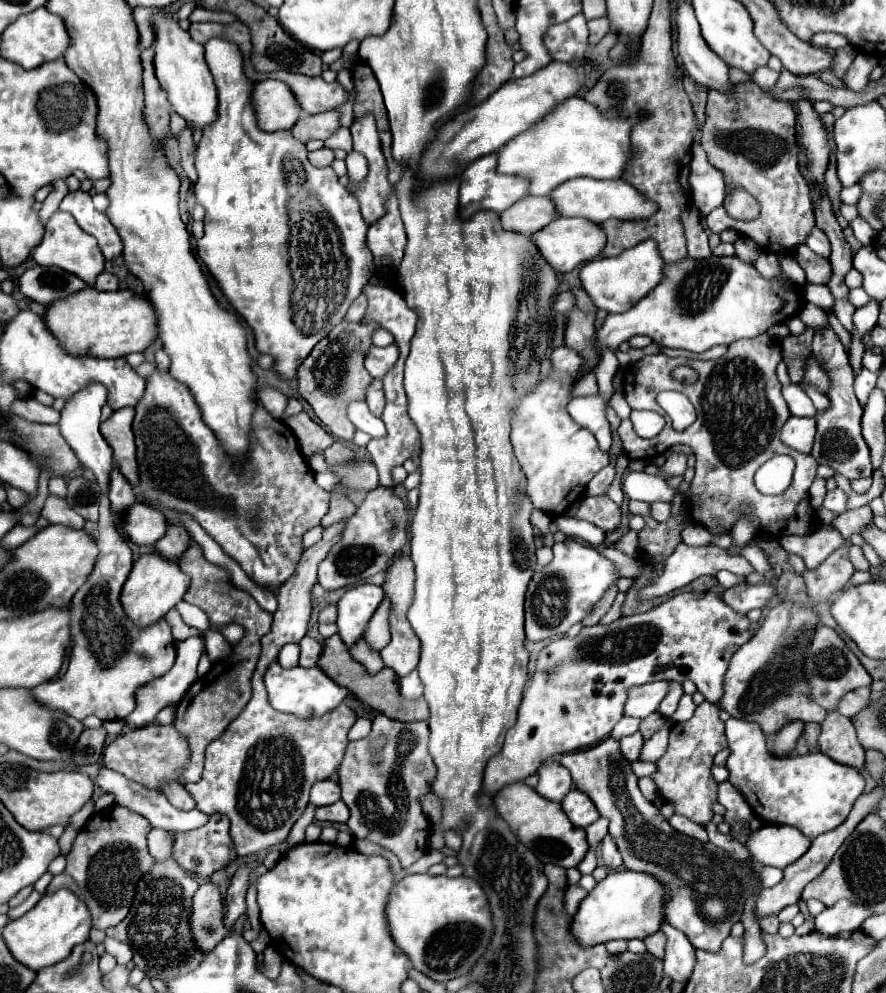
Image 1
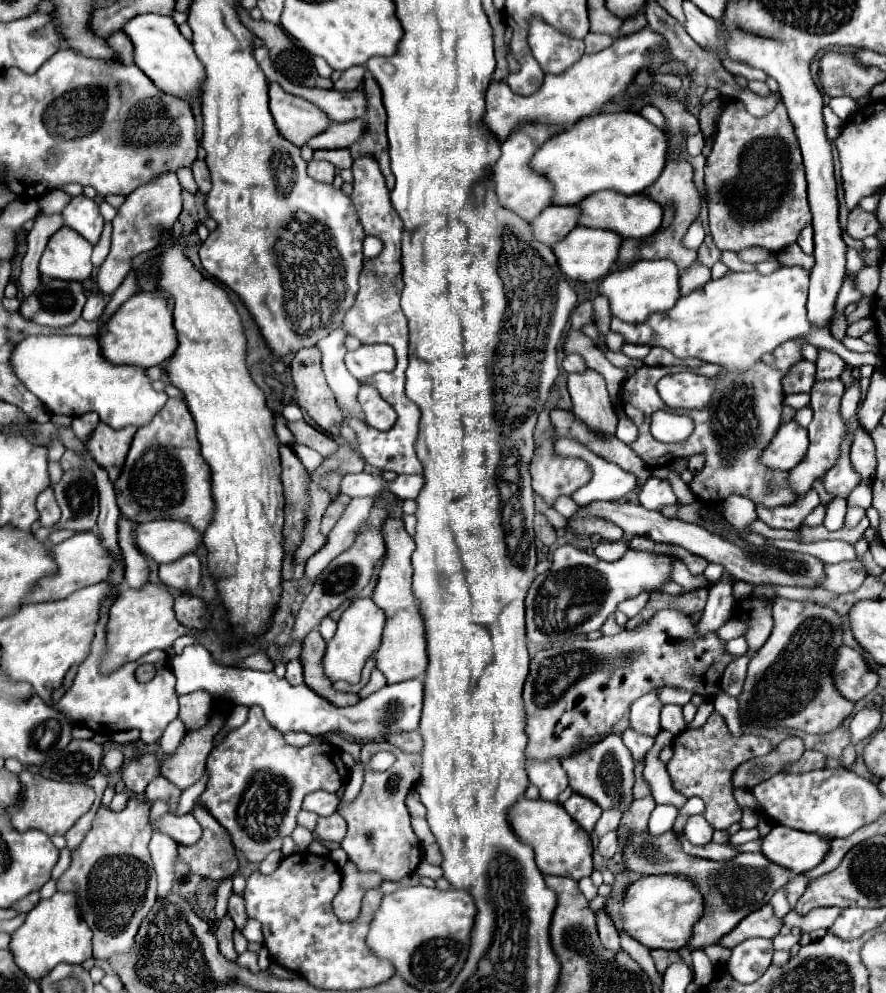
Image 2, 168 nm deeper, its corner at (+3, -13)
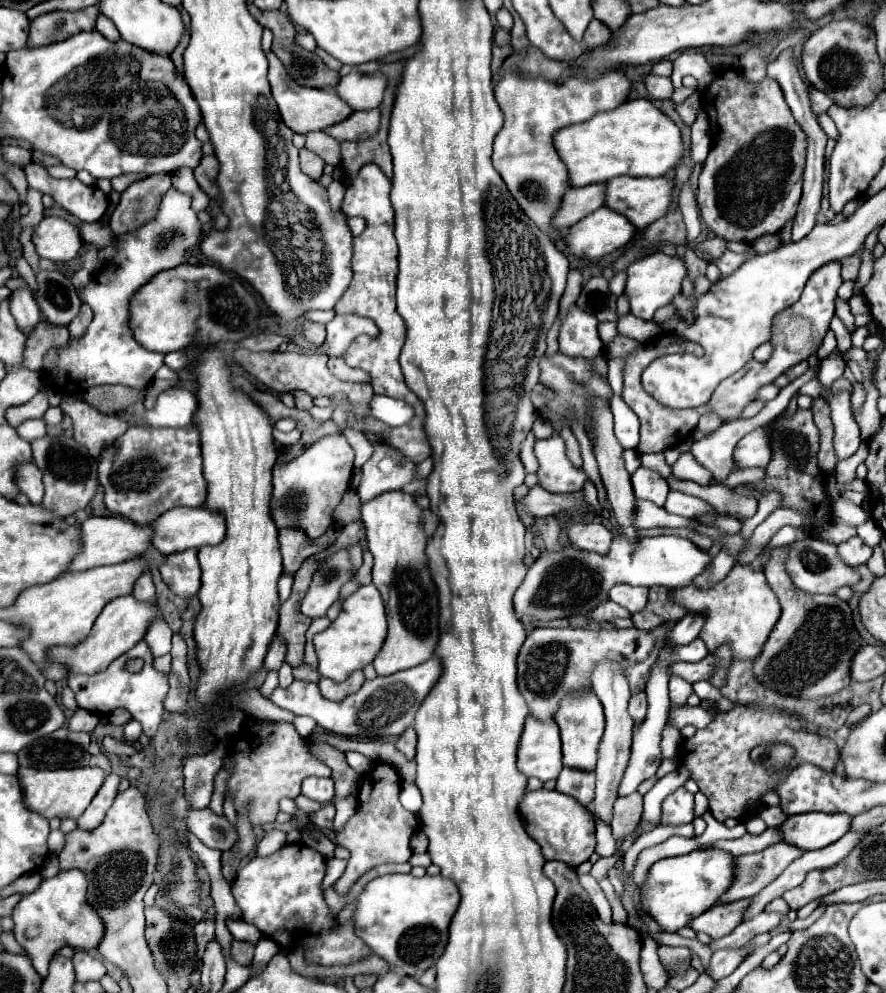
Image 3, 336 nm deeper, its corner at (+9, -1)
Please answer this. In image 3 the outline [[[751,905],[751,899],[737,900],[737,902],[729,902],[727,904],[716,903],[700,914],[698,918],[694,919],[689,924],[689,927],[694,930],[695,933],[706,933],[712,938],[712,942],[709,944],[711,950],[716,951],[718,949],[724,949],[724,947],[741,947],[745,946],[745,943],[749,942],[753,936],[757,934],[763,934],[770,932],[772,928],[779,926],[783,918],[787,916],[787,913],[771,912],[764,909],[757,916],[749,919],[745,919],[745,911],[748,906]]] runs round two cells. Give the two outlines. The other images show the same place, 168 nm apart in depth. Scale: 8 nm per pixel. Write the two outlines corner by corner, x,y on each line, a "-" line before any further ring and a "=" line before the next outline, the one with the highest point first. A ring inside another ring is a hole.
751,899
737,900
727,904
716,903
689,924
695,933
706,933
713,939
724,938
745,920
745,911
=
764,909
757,916
745,919
731,934
724,938
713,939
709,944
711,950
724,949
724,947
741,947
749,942
753,936
770,932
772,928
779,926
787,913
771,912

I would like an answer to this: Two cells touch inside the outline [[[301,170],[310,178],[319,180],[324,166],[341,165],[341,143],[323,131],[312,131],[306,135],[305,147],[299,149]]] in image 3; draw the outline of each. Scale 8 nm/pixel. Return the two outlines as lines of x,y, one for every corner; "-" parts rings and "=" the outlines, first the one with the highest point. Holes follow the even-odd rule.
312,131
306,135
305,148
318,154
326,165
341,165
341,143
323,131
=
308,148
299,149
299,161
301,170
308,174
310,178
319,180
323,175
325,163
318,154
312,153

